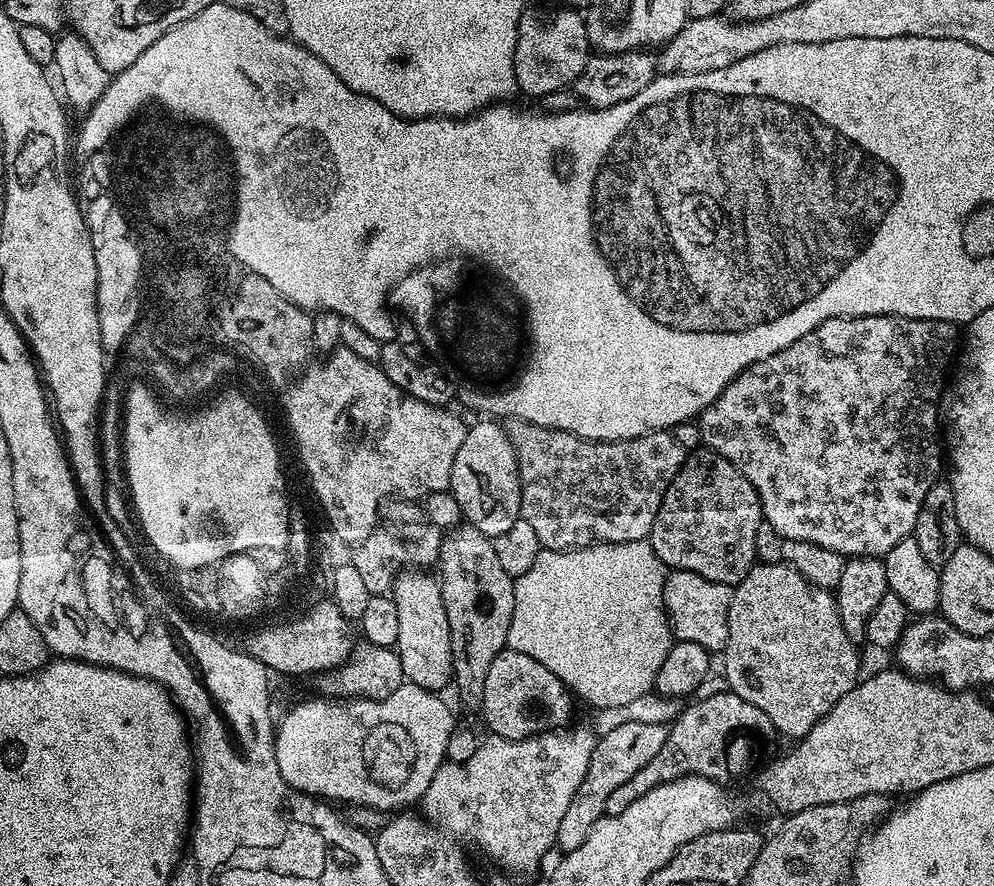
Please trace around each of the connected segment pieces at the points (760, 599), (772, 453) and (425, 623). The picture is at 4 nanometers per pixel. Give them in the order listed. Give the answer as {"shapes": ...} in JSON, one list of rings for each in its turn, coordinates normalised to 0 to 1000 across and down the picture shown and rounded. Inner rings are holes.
{"shapes":[[[[758,635],[751,652],[736,665],[732,723],[726,733],[731,775],[742,783],[742,788],[763,797],[763,801],[775,810],[782,827],[796,833],[811,830],[839,798],[843,788],[850,786],[862,772],[866,758],[861,731],[851,711],[847,711],[840,672],[834,665],[819,661],[791,635]]],[[[837,357],[821,369],[820,375],[803,381],[803,386],[791,391],[786,397],[780,397],[778,402],[748,415],[728,437],[721,451],[702,471],[707,505],[726,512],[726,517],[742,526],[744,534],[763,558],[768,590],[776,594],[786,609],[819,612],[819,616],[831,616],[831,621],[839,621],[850,630],[887,630],[899,621],[903,612],[921,602],[928,562],[932,562],[932,553],[943,545],[946,524],[948,528],[948,501],[942,498],[944,457],[952,438],[950,419],[954,415],[954,405],[958,396],[960,402],[964,393],[962,375],[963,367],[947,361],[925,361],[910,357]]],[[[402,643],[394,657],[392,672],[396,684],[400,684],[400,725],[396,735],[402,744],[405,766],[433,781],[442,782],[443,777],[451,777],[456,766],[453,710],[442,653],[427,646]]]]}

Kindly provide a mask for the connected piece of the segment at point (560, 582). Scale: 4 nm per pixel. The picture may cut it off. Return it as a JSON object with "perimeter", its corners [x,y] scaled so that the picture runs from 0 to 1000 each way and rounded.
{"perimeter":[[[651,608],[639,609],[638,612],[626,612],[625,614],[592,614],[589,619],[569,619],[565,623],[545,621],[541,630],[537,630],[537,639],[529,643],[529,648],[518,651],[517,691],[513,698],[510,730],[521,734],[521,738],[533,738],[553,761],[557,761],[573,778],[580,787],[584,786],[592,795],[600,799],[628,799],[639,790],[647,788],[651,781],[657,780],[662,752],[666,752],[670,738],[676,731],[678,719],[675,709],[672,708],[672,695],[668,691],[668,652],[670,642],[668,635],[658,625],[655,613]]]}

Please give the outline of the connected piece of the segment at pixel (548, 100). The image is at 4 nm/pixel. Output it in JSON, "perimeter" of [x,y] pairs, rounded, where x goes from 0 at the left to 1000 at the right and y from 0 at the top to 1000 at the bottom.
{"perimeter":[[[655,58],[638,59],[605,59],[593,62],[590,74],[586,74],[586,84],[577,88],[565,102],[557,102],[545,111],[545,122],[549,126],[576,126],[582,122],[613,122],[622,120],[622,115],[630,115],[630,111],[638,111],[642,102],[650,102],[654,93],[662,85],[662,68]]]}

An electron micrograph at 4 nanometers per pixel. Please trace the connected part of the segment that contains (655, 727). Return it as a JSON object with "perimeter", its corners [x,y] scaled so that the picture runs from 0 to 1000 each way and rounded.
{"perimeter":[[[628,813],[601,834],[590,878],[586,878],[586,887],[581,887],[577,901],[573,901],[573,911],[569,913],[565,929],[561,932],[558,956],[563,957],[564,963],[581,959],[581,955],[590,950],[590,941],[594,941],[598,928],[608,922],[610,901],[614,901],[614,896],[618,896],[618,892],[622,892],[626,883],[638,878],[638,874],[642,874],[642,869],[646,869],[646,865],[654,860],[654,856],[658,856],[662,847],[666,847],[672,824],[671,816],[663,817],[660,813]]]}

